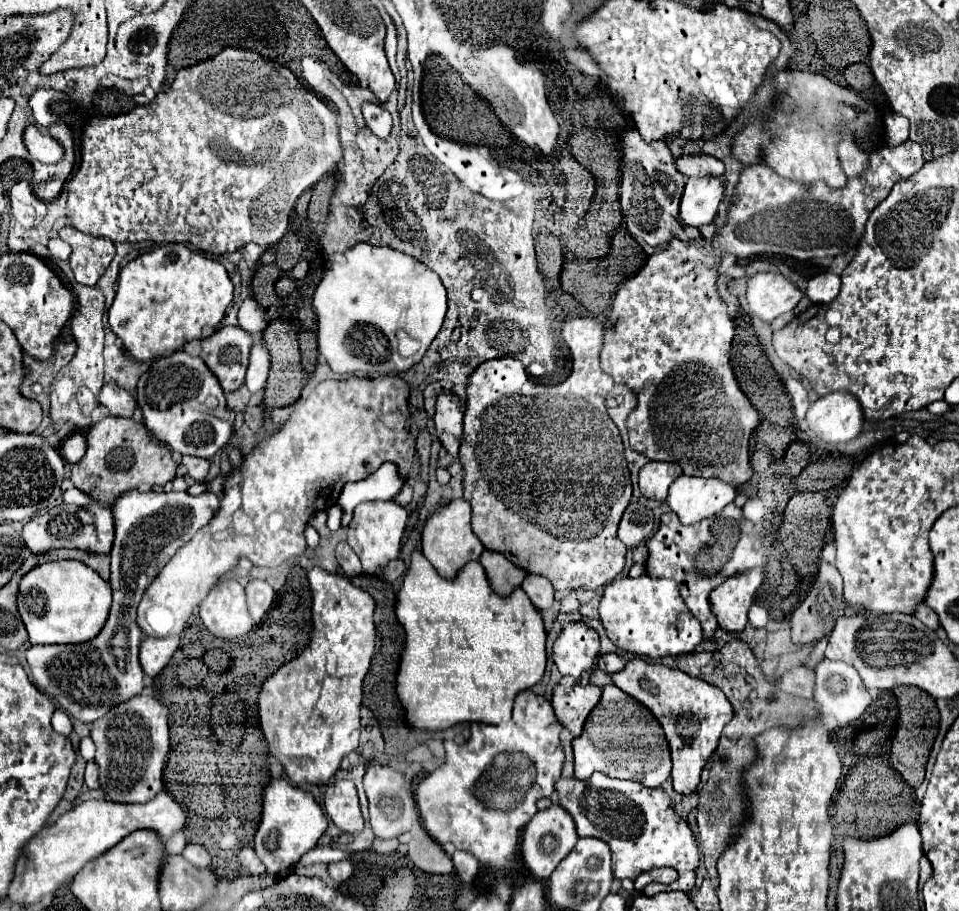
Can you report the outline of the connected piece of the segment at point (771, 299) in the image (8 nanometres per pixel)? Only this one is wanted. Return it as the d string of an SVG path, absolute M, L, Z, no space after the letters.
M775 271L755 273L747 281L749 307L767 323L783 313L793 311L803 295L805 293L789 277Z

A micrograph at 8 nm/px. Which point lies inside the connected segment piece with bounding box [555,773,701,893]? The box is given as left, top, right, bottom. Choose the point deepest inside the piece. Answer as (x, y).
(642, 829)

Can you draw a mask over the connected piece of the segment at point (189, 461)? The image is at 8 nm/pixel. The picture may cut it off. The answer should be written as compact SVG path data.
M183 457L183 467L187 469L187 475L199 483L205 481L207 473L209 473L209 461L203 457Z

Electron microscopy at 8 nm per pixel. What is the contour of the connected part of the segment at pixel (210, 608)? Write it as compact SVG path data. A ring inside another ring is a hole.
M221 579L209 591L199 605L199 617L207 631L221 639L237 639L253 629L245 589L235 579Z

